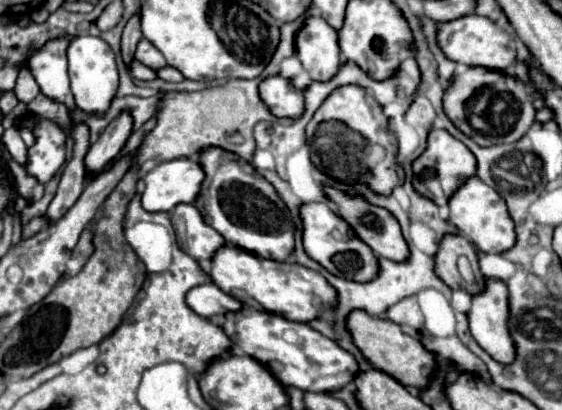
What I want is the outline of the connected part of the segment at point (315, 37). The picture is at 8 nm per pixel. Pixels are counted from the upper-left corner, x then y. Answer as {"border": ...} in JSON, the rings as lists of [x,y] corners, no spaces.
{"border":[[[312,16],[296,36],[296,54],[312,80],[326,82],[334,78],[342,66],[338,32],[324,22],[324,18]]]}

